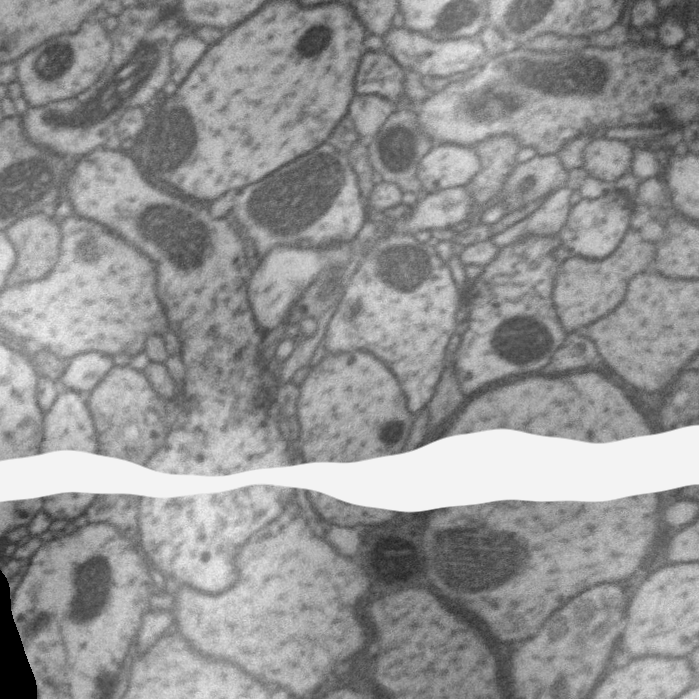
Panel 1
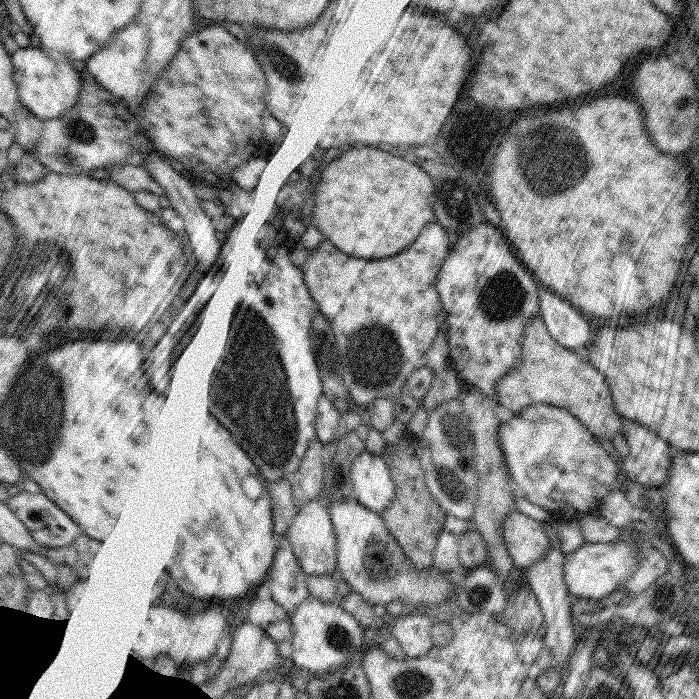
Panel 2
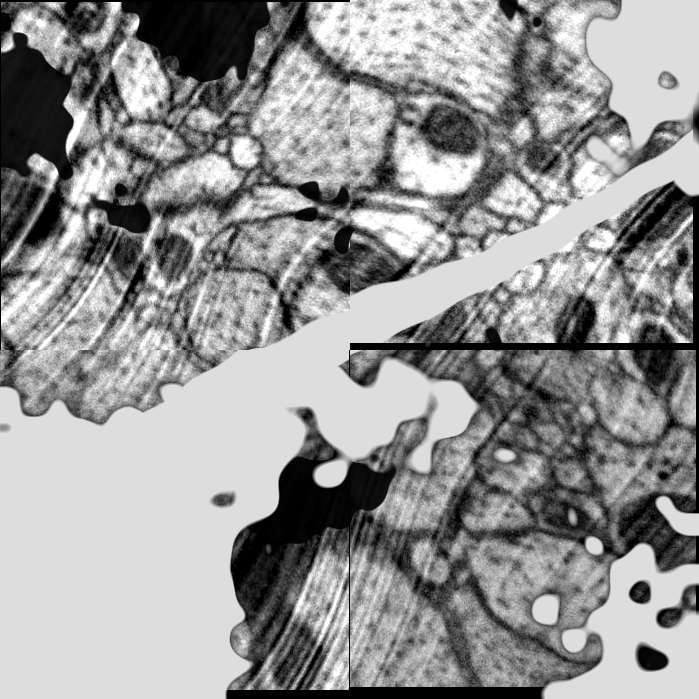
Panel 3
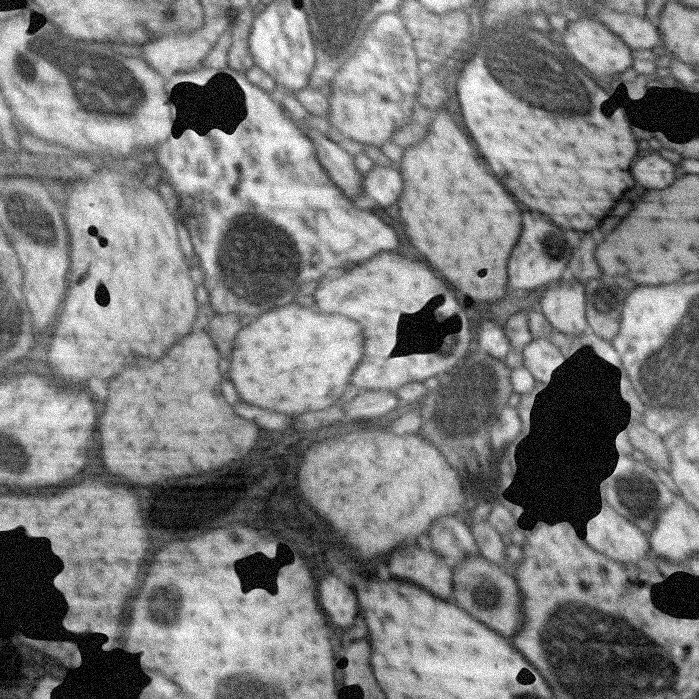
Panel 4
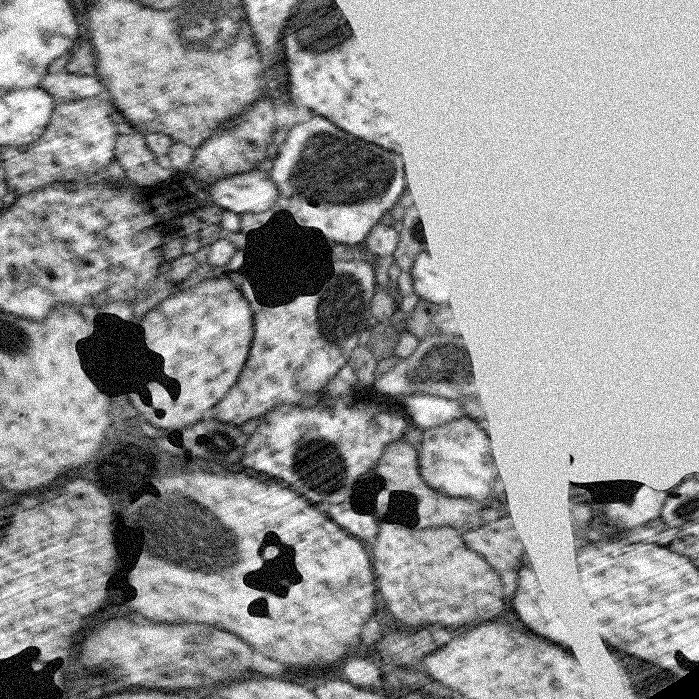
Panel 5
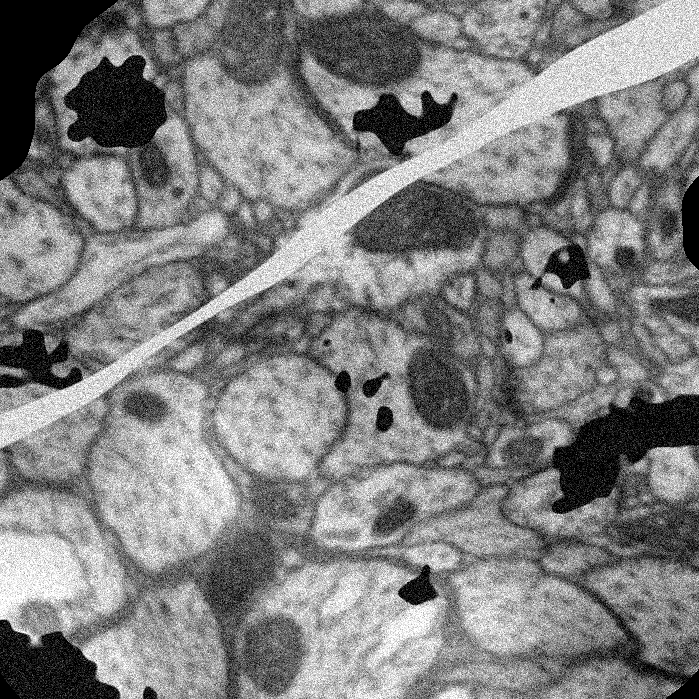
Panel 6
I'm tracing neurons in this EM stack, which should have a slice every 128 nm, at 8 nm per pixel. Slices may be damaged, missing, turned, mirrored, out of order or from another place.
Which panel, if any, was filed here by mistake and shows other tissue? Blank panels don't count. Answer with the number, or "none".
none

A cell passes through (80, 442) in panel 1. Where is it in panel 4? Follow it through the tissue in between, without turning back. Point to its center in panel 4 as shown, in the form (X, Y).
(282, 44)

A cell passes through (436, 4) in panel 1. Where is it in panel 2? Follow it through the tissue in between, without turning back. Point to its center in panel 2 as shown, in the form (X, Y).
(324, 639)

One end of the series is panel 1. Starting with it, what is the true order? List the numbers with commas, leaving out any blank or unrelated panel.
1, 5, 2, 6, 3, 4

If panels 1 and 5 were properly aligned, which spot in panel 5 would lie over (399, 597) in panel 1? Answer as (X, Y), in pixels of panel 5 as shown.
(85, 477)

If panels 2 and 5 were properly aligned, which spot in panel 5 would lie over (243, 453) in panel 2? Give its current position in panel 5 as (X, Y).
(371, 144)

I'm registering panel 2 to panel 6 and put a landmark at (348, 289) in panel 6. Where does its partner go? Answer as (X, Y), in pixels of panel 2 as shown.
(286, 278)

